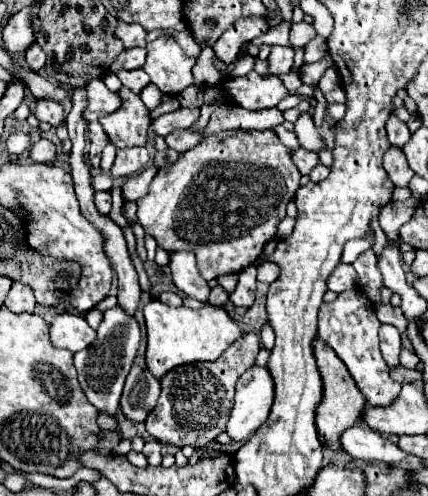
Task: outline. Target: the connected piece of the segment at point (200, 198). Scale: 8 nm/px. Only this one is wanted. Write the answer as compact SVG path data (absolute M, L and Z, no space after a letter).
M272 129L216 133L206 137L196 149L182 153L174 165L158 169L148 195L138 199L138 221L146 235L154 237L164 251L192 251L206 281L228 273L240 273L252 265L262 255L264 245L276 237L276 227L286 217L286 205L294 199L300 177L288 149Z

